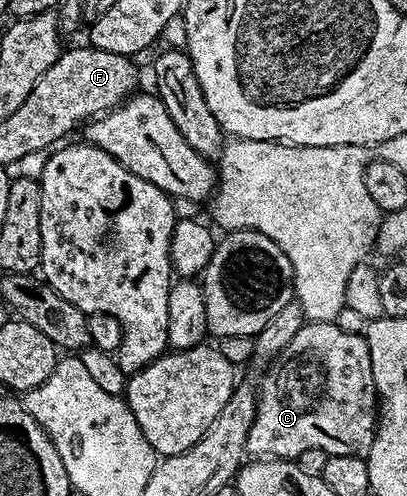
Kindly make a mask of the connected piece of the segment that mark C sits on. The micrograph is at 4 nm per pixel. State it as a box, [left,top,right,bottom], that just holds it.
[246,322,377,460]

